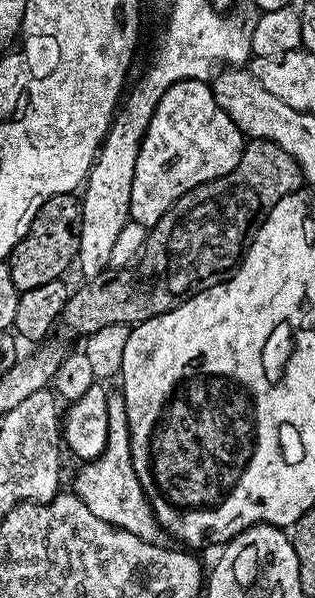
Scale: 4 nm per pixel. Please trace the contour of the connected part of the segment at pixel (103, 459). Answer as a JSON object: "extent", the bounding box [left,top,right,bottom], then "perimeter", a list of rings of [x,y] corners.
{"extent":[75,392,159,542],"perimeter":[[[120,392],[109,394],[107,404],[109,427],[107,428],[107,444],[103,452],[93,461],[86,461],[77,474],[75,493],[78,498],[107,524],[120,530],[131,532],[148,542],[157,542],[159,527],[157,515],[151,504],[145,498],[143,488],[139,484],[139,476],[135,476],[131,464],[131,440],[129,439],[129,425],[125,415],[125,398]]]}

